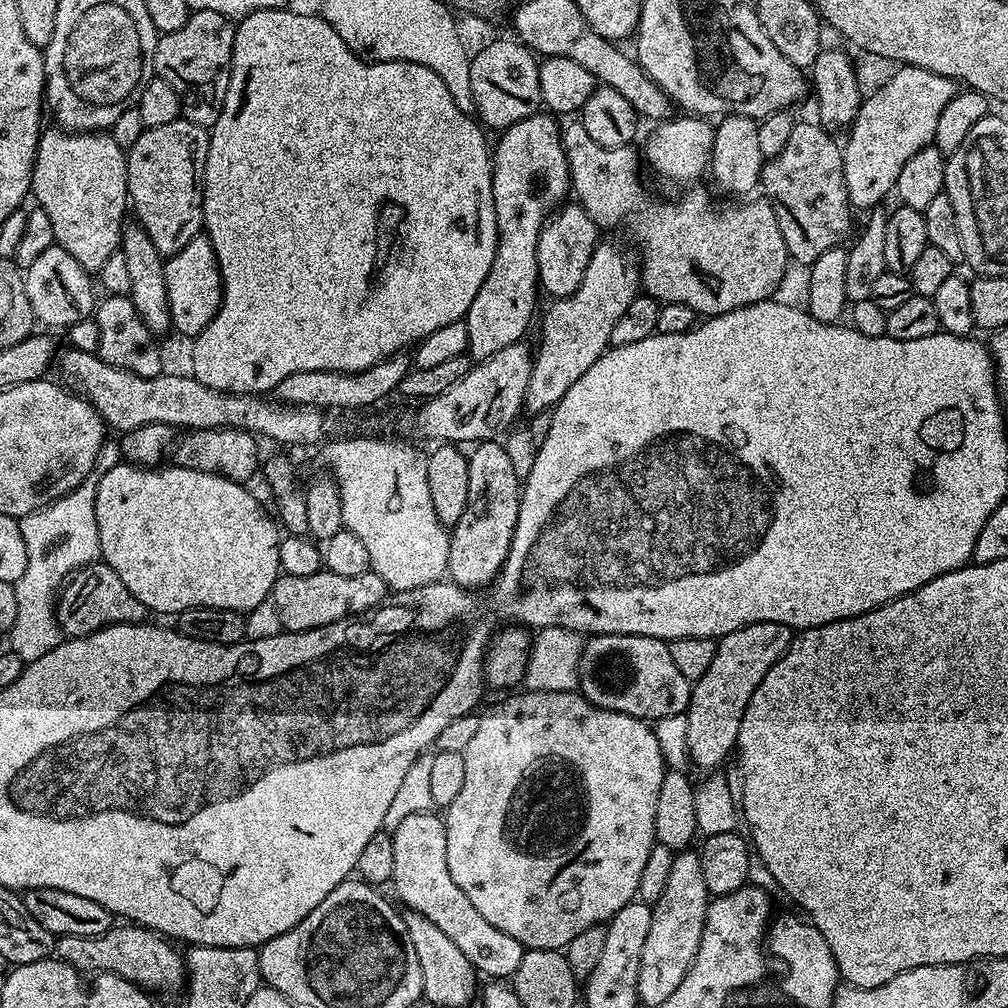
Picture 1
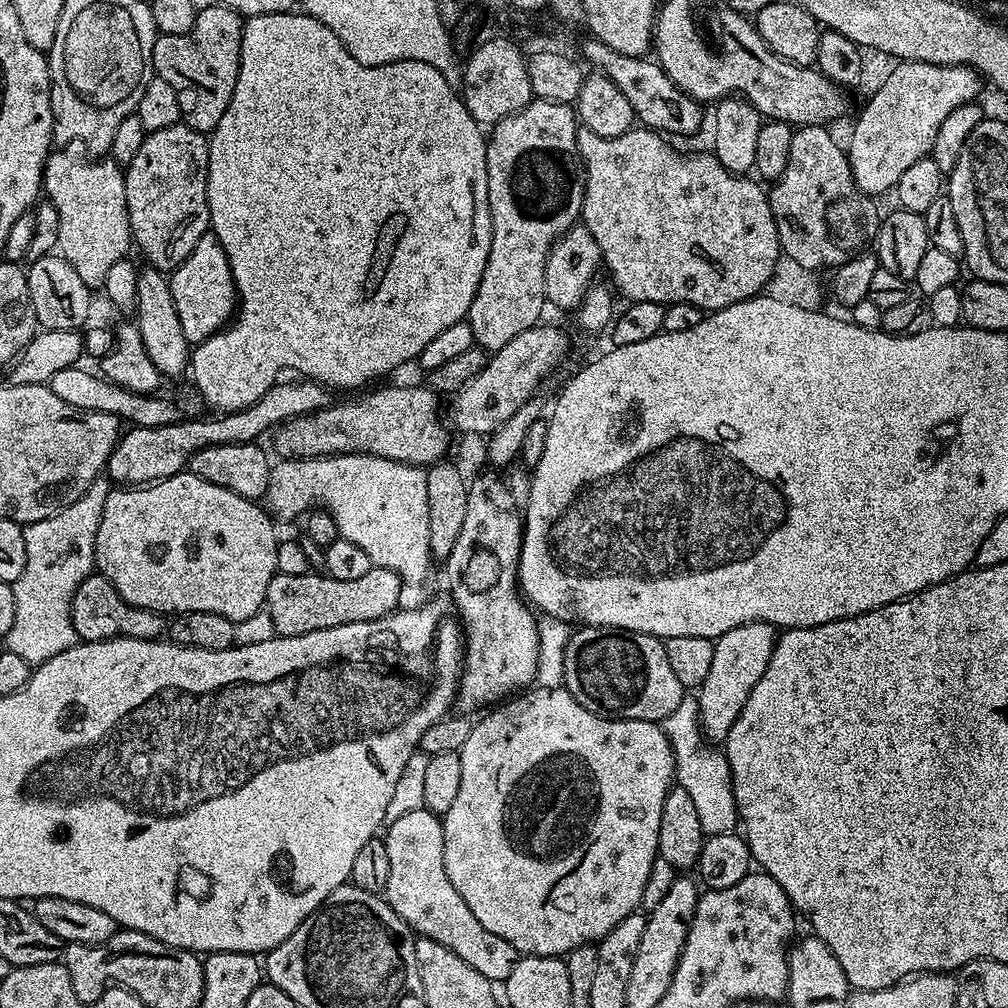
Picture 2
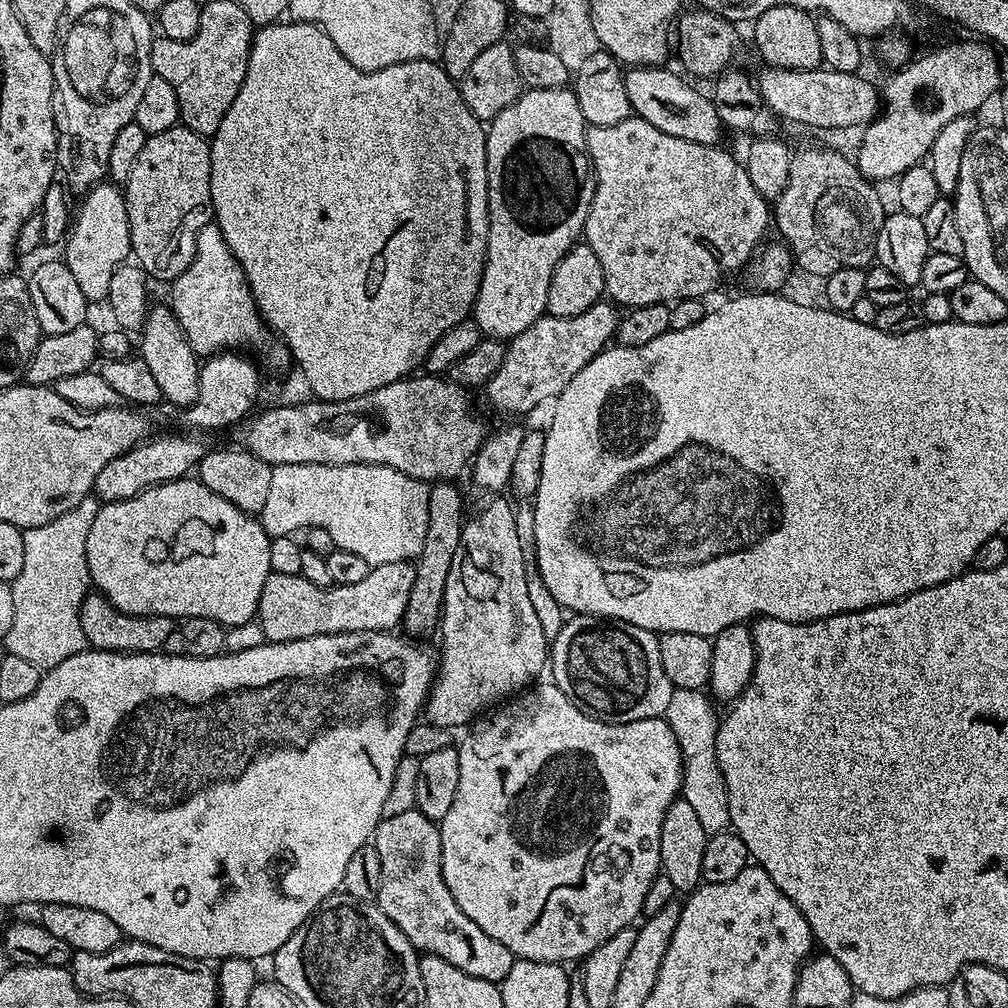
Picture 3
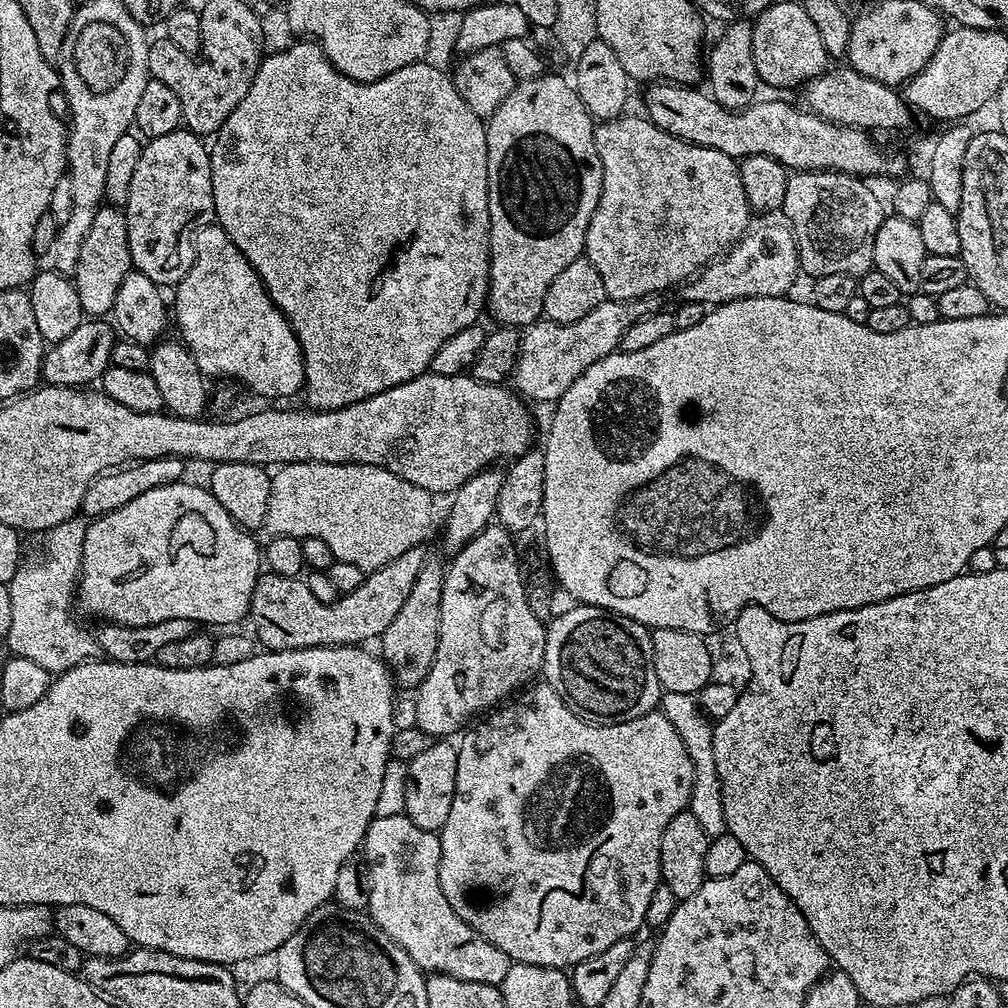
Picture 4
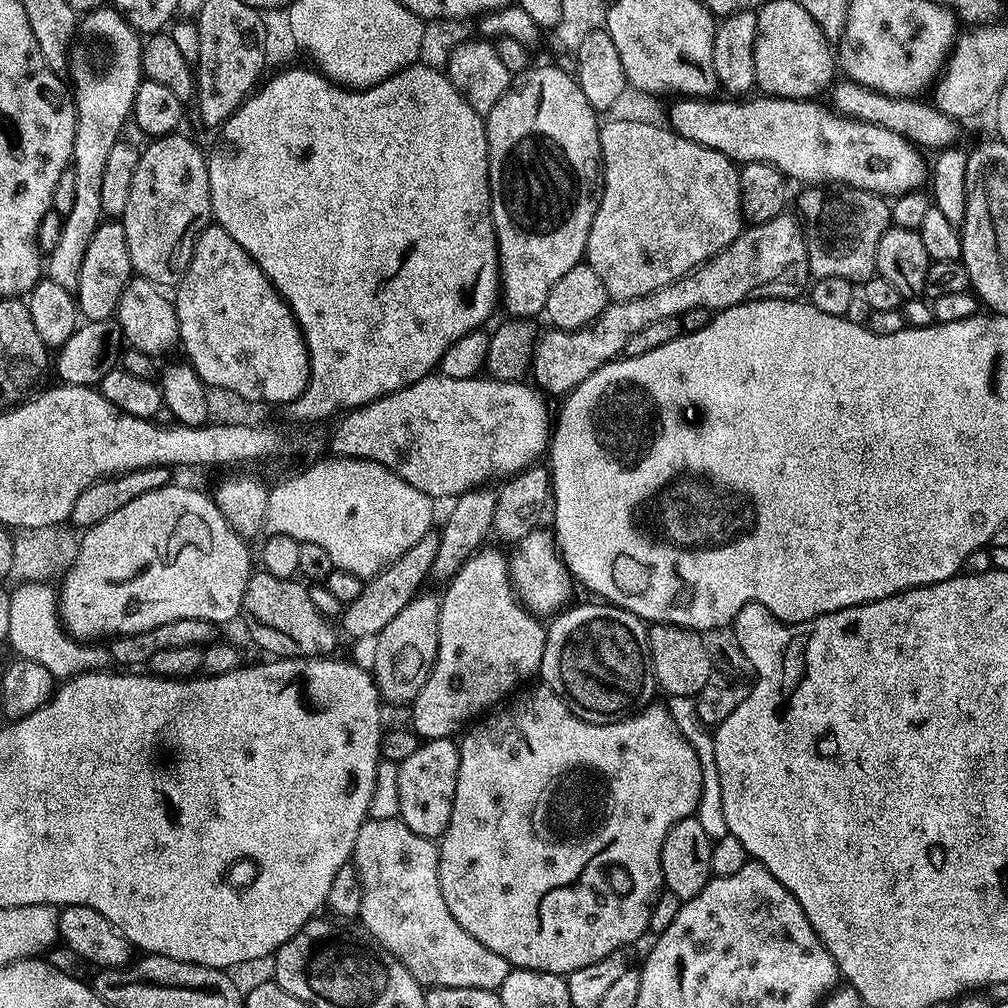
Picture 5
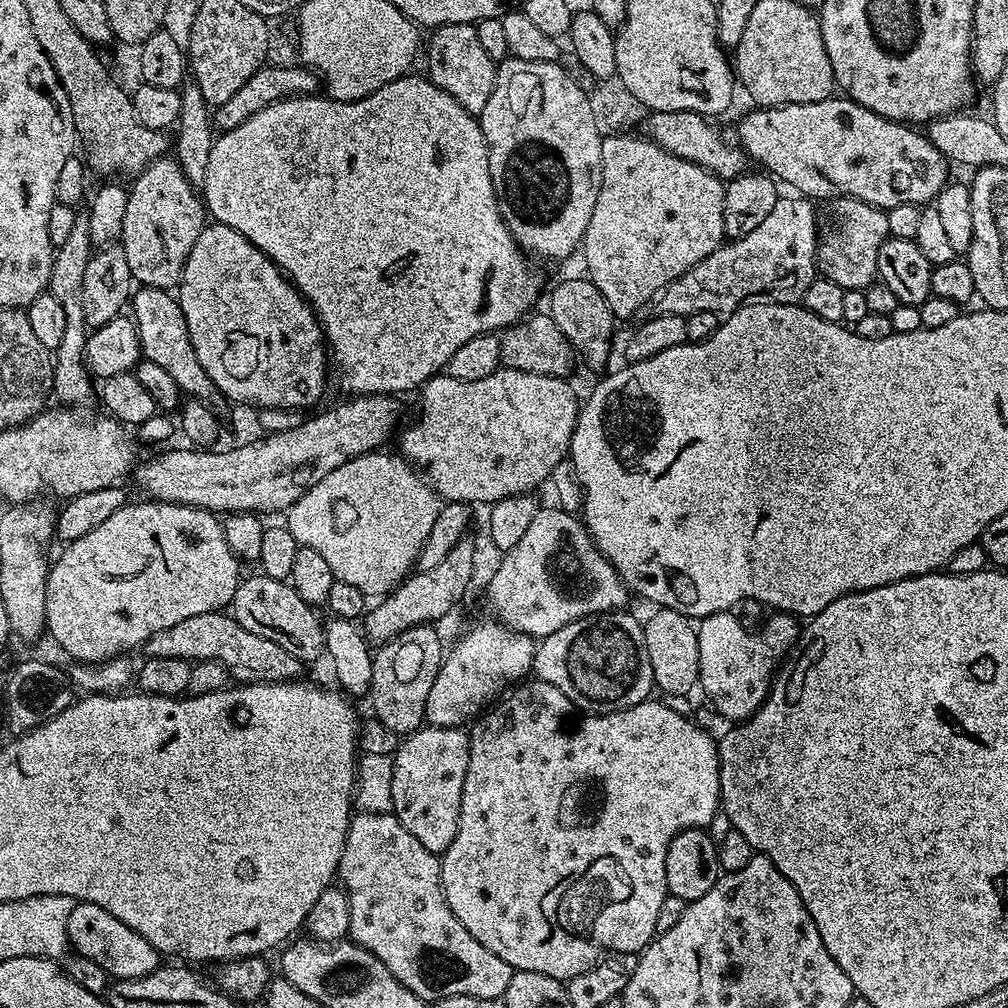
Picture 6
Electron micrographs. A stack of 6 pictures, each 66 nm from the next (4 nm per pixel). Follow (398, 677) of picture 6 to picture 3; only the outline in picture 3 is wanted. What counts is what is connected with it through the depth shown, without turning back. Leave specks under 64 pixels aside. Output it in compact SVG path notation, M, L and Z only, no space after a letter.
M439 481L428 492L426 542L414 561L414 587L410 589L410 602L406 602L402 621L403 631L412 638L423 637L420 635L431 628L433 631L439 625L444 610L446 574L450 574L450 562L454 562L454 550L458 550L465 522L464 502L456 486L449 481Z

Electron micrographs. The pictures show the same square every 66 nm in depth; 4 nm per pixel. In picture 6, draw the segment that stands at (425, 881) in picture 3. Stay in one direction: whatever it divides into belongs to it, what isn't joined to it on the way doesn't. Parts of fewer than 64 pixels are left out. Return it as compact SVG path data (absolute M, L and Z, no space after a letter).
M357 811L353 815L348 822L348 833L338 869L338 880L344 891L347 892L350 902L348 936L366 950L370 950L370 954L377 956L386 966L386 970L390 970L390 974L394 974L394 978L398 978L398 982L402 982L402 986L406 986L406 990L418 994L418 998L422 998L426 1002L435 1002L458 994L466 994L474 998L494 998L495 1000L503 997L506 986L510 986L510 978L514 969L506 962L502 962L502 958L498 958L498 954L490 954L490 950L486 950L486 946L482 946L482 942L478 942L474 938L474 934L470 934L470 930L466 930L466 926L462 926L462 922L458 922L458 918L454 918L442 890L440 856L426 850L426 846L422 846L422 842L418 842L418 838L414 838L414 834L410 834L410 830L406 830L406 826L402 826L402 822L398 822L396 815L387 812L362 811Z

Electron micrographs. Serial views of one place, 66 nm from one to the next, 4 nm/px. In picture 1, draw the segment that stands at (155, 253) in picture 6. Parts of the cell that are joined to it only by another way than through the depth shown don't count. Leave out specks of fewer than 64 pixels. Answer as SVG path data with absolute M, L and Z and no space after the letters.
M178 119L170 122L167 126L154 126L153 128L145 128L144 132L138 138L138 142L134 142L134 146L127 149L128 157L128 198L130 201L131 211L136 212L135 219L146 230L146 234L150 234L150 242L154 242L154 246L160 251L160 255L167 258L178 254L178 250L182 250L182 246L186 246L186 242L190 242L190 238L201 235L204 227L204 171L206 170L206 154L208 153L209 129L198 126L194 122L186 119Z

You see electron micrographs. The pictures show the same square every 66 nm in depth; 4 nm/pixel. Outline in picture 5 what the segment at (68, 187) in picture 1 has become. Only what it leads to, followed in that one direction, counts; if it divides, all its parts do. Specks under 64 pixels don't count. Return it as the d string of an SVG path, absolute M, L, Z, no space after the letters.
M101 222L94 238L90 238L90 246L82 262L82 278L78 278L78 286L74 289L74 300L78 305L79 315L85 321L113 319L122 298L122 290L133 276L123 223Z

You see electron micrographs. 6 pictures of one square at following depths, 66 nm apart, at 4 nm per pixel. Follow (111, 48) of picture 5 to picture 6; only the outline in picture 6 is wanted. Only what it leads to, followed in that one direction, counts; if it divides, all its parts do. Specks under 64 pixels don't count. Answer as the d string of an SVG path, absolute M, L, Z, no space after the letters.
M77 215L74 222L74 231L68 237L68 241L62 242L62 246L55 249L52 257L52 269L50 270L50 282L47 291L54 298L58 298L62 311L66 314L66 330L62 334L62 342L54 349L54 367L56 373L52 379L52 391L55 399L64 406L88 406L94 400L93 377L88 371L84 351L88 345L90 329L84 323L86 314L82 311L82 282L86 279L86 266L90 262L94 251L94 245L90 238L90 226L87 215Z

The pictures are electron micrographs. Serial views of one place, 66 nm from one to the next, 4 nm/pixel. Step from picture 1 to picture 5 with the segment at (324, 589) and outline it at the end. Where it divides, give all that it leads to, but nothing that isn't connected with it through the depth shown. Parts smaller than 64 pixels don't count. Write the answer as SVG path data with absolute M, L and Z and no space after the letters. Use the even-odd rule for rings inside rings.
M430 530L426 534L422 534L422 538L418 538L418 542L414 542L414 546L410 546L410 550L406 550L406 554L402 554L402 558L395 560L379 576L373 576L365 583L358 602L351 604L346 612L346 616L352 619L354 635L376 637L386 626L386 622L390 622L390 618L394 618L394 614L398 614L398 610L402 610L402 606L406 606L409 601L417 597L421 591L419 588L424 584L424 579L426 581L429 579L434 566L434 554L438 554L439 546L440 532ZM266 570L253 571L246 586L246 594L242 598L242 621L248 627L252 640L260 648L265 648L276 658L316 658L321 654L332 654L336 648L336 634L332 630L332 624L318 612L314 603L310 600L308 588L299 579L283 580L274 578Z

